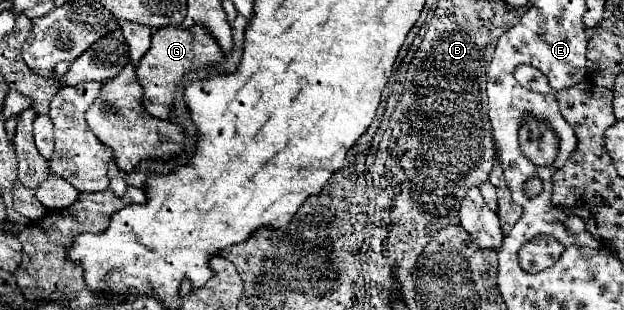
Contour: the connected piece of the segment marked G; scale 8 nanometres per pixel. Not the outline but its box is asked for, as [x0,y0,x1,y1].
[137,26,223,118]

